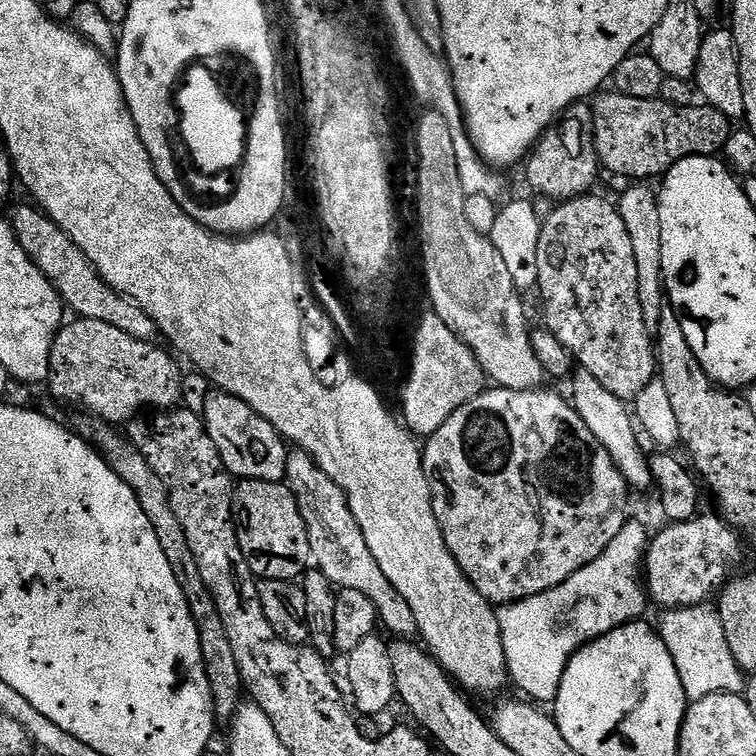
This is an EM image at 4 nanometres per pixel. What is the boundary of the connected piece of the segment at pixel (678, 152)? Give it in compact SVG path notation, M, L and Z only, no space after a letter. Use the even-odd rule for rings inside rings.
M615 90L609 96L600 94L592 104L594 114L594 146L600 159L600 167L605 173L613 172L616 176L625 176L628 182L648 182L651 176L663 177L680 160L691 156L716 156L723 153L728 139L734 131L733 121L726 114L700 102L688 108L670 105L661 98L630 98Z

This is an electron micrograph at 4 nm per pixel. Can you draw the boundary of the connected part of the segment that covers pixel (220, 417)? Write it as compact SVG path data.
M212 390L206 398L202 419L225 468L240 480L280 482L285 479L289 449L283 436L253 408L229 392Z

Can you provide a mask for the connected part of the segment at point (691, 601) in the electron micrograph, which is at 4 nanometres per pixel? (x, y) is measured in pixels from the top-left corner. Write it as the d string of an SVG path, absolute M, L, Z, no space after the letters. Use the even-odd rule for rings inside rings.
M697 514L691 518L681 519L679 522L669 523L668 528L664 528L660 533L653 535L649 539L647 549L644 554L644 562L642 565L642 580L646 585L647 595L656 604L661 604L661 609L671 610L674 608L692 608L695 604L703 604L705 602L711 601L719 593L720 589L724 587L726 581L737 571L736 567L744 560L744 544L745 541L742 539L741 533L737 532L727 520L721 518L719 515L713 514L713 516L703 516L703 514Z

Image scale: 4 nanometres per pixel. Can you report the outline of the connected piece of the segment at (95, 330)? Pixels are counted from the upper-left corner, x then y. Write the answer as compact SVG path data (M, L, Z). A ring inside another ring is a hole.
M79 318L73 321L73 324L65 323L56 333L50 350L46 386L54 397L76 402L89 415L113 426L137 417L143 407L151 405L154 410L170 410L181 403L182 369L167 347L159 348L159 343L130 338L118 326L110 326L110 322Z

